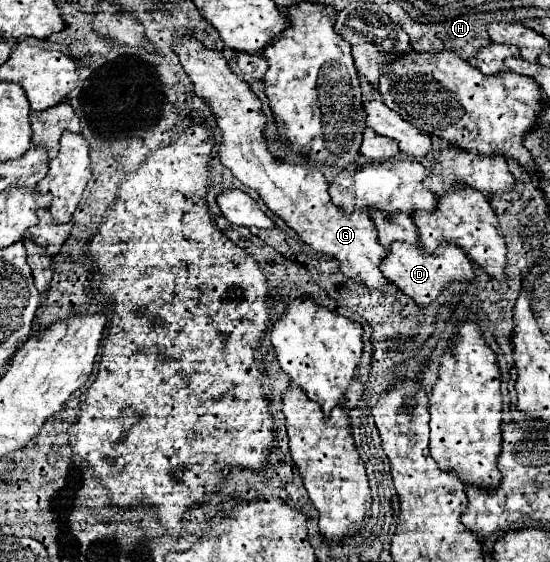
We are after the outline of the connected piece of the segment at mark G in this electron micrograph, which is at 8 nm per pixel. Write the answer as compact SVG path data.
M176 35L172 49L194 83L194 93L208 103L216 125L222 131L222 143L218 147L222 165L226 165L246 187L256 189L264 205L282 217L304 243L308 243L314 251L336 257L346 277L360 277L370 289L386 285L388 279L380 273L378 265L388 251L378 243L376 225L370 213L362 209L346 213L342 207L334 205L328 195L326 179L314 163L284 163L274 159L266 145L266 115L262 113L262 103L248 83L228 67L220 51L204 47L190 35Z

